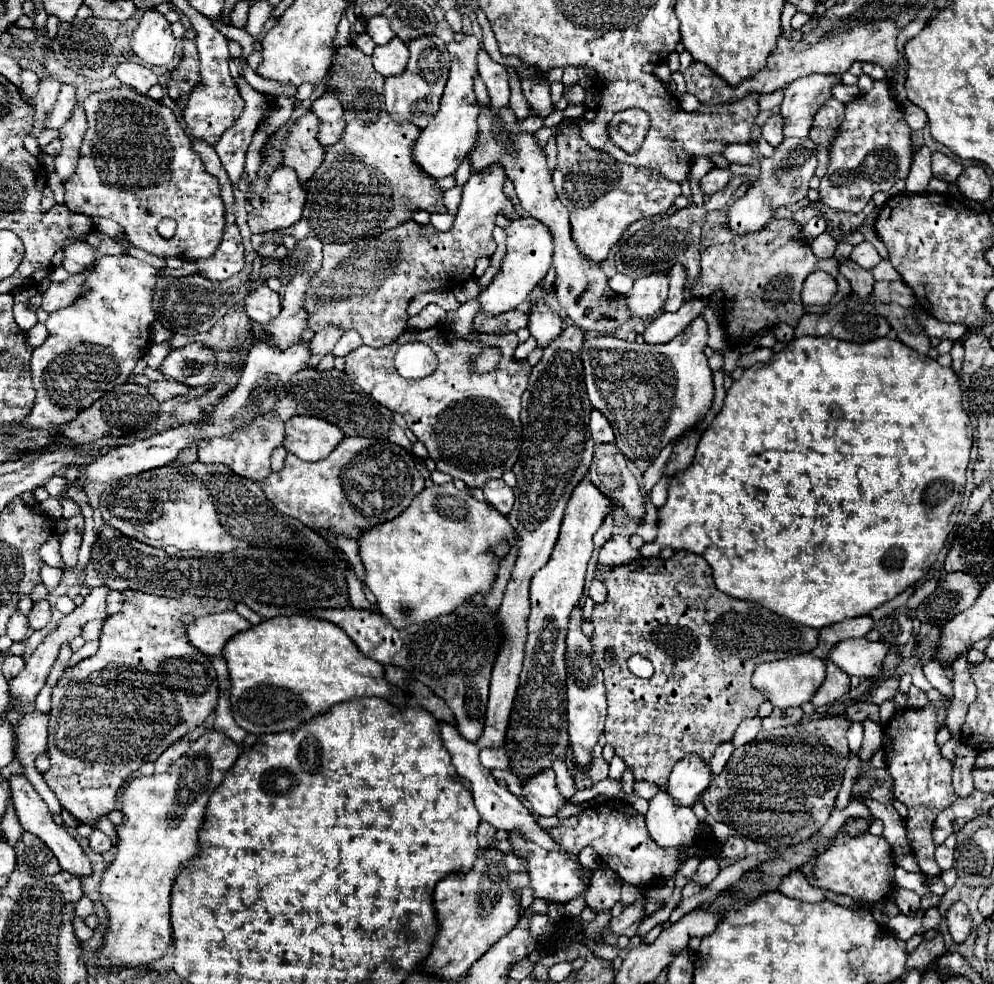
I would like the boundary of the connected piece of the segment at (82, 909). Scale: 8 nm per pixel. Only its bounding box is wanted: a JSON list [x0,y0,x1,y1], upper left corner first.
[76,896,94,918]

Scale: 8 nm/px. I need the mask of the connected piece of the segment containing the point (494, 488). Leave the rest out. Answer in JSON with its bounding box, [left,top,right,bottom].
[484,478,514,514]

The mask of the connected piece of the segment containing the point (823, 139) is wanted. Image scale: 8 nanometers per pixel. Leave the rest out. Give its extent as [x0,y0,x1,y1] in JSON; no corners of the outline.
[808,98,844,178]

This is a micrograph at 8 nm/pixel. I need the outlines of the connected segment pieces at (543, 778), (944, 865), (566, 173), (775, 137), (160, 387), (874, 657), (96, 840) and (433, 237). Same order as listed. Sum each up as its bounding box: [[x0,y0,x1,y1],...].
[[522,768,564,816],[936,836,956,870],[554,132,682,264],[762,114,782,146],[146,380,188,402],[828,638,888,678],[88,830,112,854],[306,166,512,348]]

